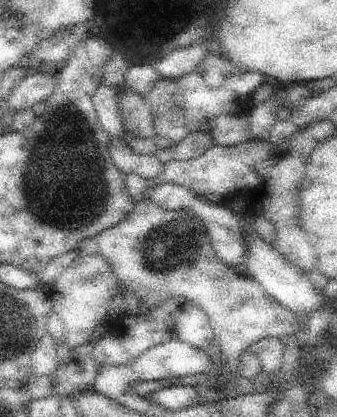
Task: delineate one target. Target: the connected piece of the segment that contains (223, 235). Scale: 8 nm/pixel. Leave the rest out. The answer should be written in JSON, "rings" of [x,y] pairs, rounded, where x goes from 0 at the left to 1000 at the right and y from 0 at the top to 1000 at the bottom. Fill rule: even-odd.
{"rings":[[[478,436],[466,441],[454,456],[442,456],[430,465],[454,489],[466,489],[472,499],[484,504],[561,504],[573,508],[596,537],[608,542],[614,561],[620,561],[620,576],[626,576],[626,590],[650,619],[650,628],[674,633],[680,643],[691,647],[715,647],[727,643],[727,624],[733,624],[733,576],[727,576],[727,556],[715,547],[715,532],[709,523],[697,518],[697,508],[685,499],[662,499],[662,494],[644,494],[632,480],[602,480],[591,465],[567,460],[561,451],[543,451],[543,446],[519,446],[519,441],[496,441],[496,436]]]}

